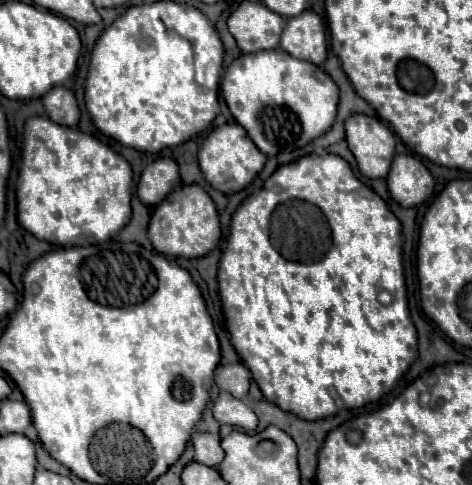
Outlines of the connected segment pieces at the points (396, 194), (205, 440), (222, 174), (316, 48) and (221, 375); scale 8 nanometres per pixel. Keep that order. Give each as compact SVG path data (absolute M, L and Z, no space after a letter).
M397 154L387 176L389 194L403 208L423 204L435 190L435 180L423 162L411 154Z
M195 432L191 436L193 448L195 448L195 462L217 468L221 460L225 458L225 452L221 448L221 438L207 434L207 432Z
M237 122L215 128L199 148L199 166L205 180L223 194L239 192L247 184L251 184L255 176L263 170L265 160L267 156L253 144L253 140L249 140L245 128L241 128Z
M313 10L289 18L279 46L293 58L323 66L327 58L327 42L321 18Z
M235 362L235 364L225 364L215 370L215 382L221 390L231 392L237 398L245 398L249 392L249 370L245 364Z

